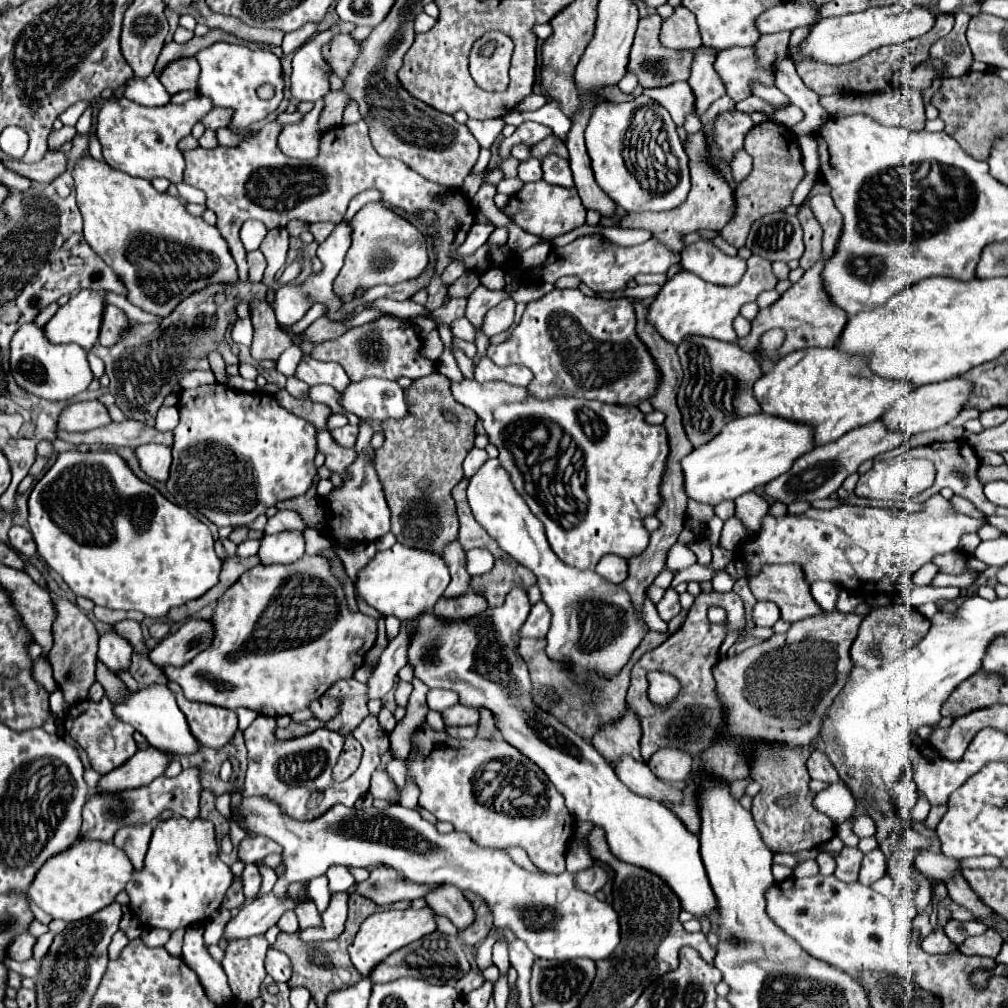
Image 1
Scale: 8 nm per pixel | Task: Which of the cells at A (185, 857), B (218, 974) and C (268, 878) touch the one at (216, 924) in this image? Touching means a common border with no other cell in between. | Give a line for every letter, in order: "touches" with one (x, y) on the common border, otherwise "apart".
A: touches (211, 916)
B: touches (202, 937)
C: apart

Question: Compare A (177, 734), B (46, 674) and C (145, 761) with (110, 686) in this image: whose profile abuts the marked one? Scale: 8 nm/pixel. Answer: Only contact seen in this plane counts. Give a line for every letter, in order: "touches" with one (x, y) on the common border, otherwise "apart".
A: touches (121, 698)
B: apart
C: apart

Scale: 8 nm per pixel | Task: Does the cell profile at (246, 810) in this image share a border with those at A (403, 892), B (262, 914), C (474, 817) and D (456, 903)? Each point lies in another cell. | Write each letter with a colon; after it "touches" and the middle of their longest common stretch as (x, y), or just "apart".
A: touches (403, 876)
B: touches (278, 894)
C: touches (475, 842)
D: touches (452, 885)

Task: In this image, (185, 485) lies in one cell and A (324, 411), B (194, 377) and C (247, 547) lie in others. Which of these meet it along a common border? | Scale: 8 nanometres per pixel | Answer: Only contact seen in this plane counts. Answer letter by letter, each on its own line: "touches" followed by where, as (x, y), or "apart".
A: touches (294, 413)
B: touches (197, 386)
C: apart

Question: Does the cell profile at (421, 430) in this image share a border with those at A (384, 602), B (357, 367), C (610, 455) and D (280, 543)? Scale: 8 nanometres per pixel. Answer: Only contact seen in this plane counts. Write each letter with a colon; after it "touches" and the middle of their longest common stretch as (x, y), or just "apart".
A: touches (418, 548)
B: touches (424, 375)
C: touches (462, 403)
D: apart

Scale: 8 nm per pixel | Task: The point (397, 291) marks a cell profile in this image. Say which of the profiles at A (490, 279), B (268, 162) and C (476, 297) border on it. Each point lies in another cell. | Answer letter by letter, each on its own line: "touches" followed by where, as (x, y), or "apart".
A: apart
B: touches (435, 264)
C: apart

